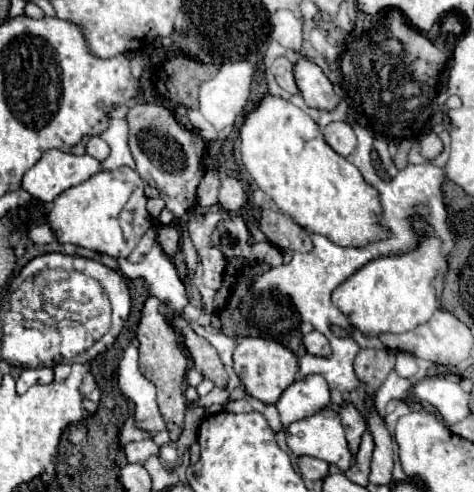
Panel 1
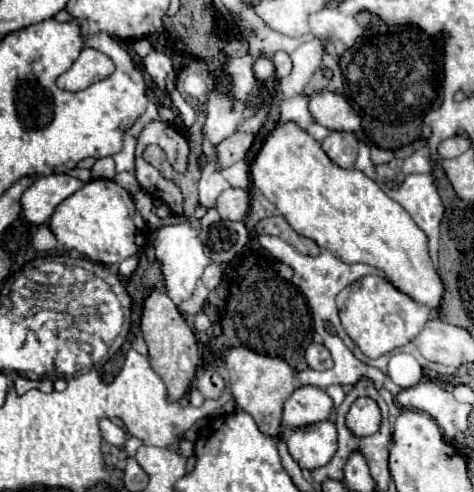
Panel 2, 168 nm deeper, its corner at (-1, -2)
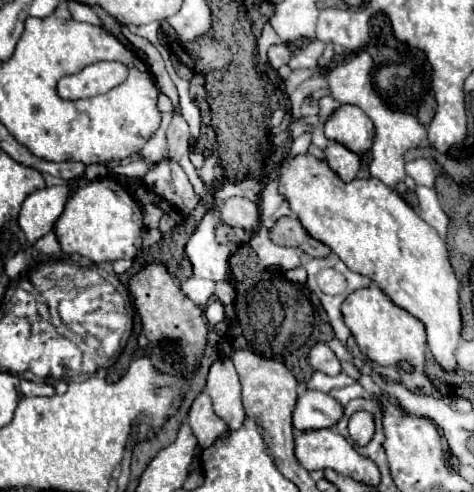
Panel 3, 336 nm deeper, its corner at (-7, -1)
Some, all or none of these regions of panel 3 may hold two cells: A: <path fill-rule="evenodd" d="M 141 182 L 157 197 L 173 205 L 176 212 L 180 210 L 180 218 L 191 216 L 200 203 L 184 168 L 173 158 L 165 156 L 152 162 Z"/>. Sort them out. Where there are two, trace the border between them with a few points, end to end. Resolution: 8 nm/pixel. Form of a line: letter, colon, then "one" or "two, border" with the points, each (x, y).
A: one

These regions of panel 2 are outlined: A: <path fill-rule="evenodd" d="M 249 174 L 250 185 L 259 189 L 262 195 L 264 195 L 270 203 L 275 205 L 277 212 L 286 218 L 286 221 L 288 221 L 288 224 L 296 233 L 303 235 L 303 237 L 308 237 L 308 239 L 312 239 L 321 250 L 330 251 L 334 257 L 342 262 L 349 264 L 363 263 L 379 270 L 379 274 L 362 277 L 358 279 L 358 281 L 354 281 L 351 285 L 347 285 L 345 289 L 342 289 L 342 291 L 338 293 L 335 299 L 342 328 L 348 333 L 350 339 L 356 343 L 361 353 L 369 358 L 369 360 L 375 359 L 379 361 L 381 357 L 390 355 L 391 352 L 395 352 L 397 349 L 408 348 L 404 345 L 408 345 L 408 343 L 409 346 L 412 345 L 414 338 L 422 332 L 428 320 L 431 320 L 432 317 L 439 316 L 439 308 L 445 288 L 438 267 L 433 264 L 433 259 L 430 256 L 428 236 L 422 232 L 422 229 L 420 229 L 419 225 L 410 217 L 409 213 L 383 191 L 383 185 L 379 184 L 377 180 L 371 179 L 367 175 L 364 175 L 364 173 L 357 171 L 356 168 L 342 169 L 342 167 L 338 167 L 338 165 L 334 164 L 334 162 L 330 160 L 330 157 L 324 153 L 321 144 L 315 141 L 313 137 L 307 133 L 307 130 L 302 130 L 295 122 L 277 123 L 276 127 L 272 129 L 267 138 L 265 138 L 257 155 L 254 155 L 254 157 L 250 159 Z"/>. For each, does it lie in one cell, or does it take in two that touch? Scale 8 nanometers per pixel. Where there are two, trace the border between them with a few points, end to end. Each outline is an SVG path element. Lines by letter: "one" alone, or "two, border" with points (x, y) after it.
A: two, border (380, 272), (392, 285), (425, 305), (430, 310), (432, 316)

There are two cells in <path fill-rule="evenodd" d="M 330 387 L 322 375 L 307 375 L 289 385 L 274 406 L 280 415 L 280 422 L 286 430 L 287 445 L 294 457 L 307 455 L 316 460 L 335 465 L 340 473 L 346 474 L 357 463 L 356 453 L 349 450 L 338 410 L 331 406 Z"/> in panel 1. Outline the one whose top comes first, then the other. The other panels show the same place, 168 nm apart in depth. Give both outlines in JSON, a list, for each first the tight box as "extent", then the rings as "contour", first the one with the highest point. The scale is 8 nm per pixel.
[{"extent":[274,375,332,429],"contour":[[[307,375],[289,385],[274,406],[280,415],[284,429],[299,419],[310,417],[332,404],[330,387],[322,375]]]},{"extent":[285,405,357,474],"contour":[[[331,405],[310,417],[294,421],[285,430],[287,445],[294,457],[307,455],[316,460],[327,461],[328,466],[335,465],[343,474],[357,463],[356,453],[349,450],[349,442],[345,437],[341,418],[338,417],[338,410]]]}]

